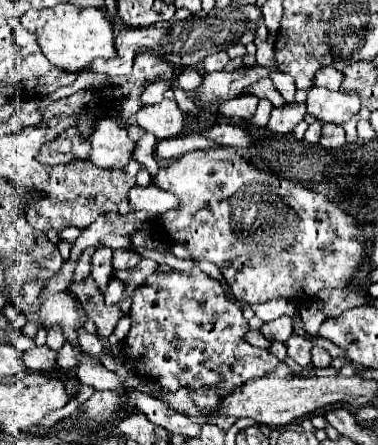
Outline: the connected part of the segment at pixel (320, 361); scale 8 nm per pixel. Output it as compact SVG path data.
M312 348L312 364L314 364L316 368L324 368L324 366L328 366L328 364L330 364L330 356L328 356L328 352L322 350L322 348Z

